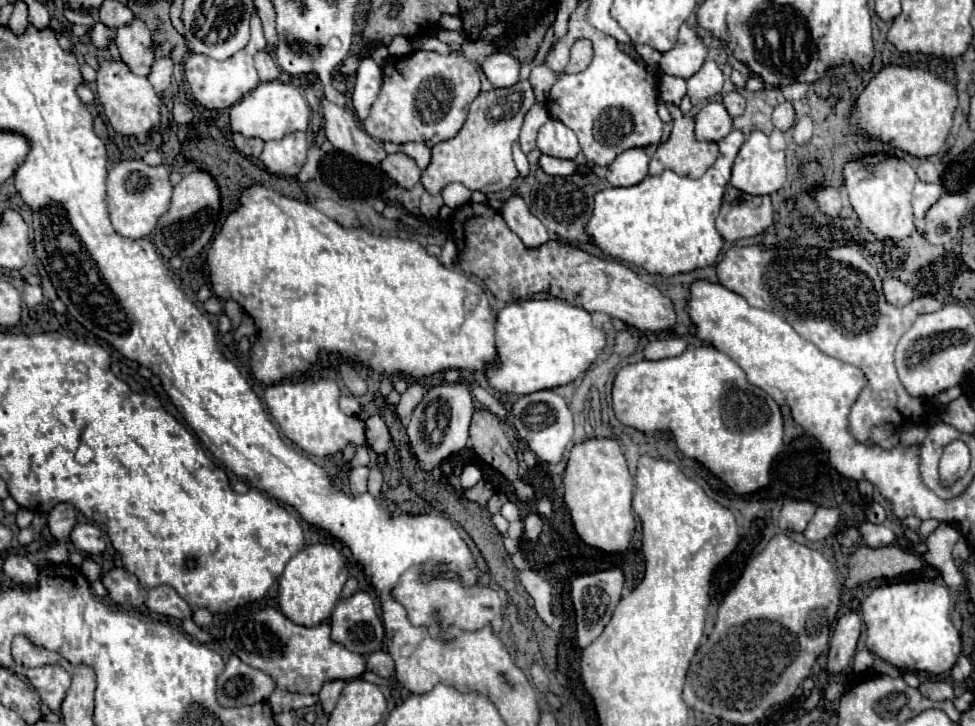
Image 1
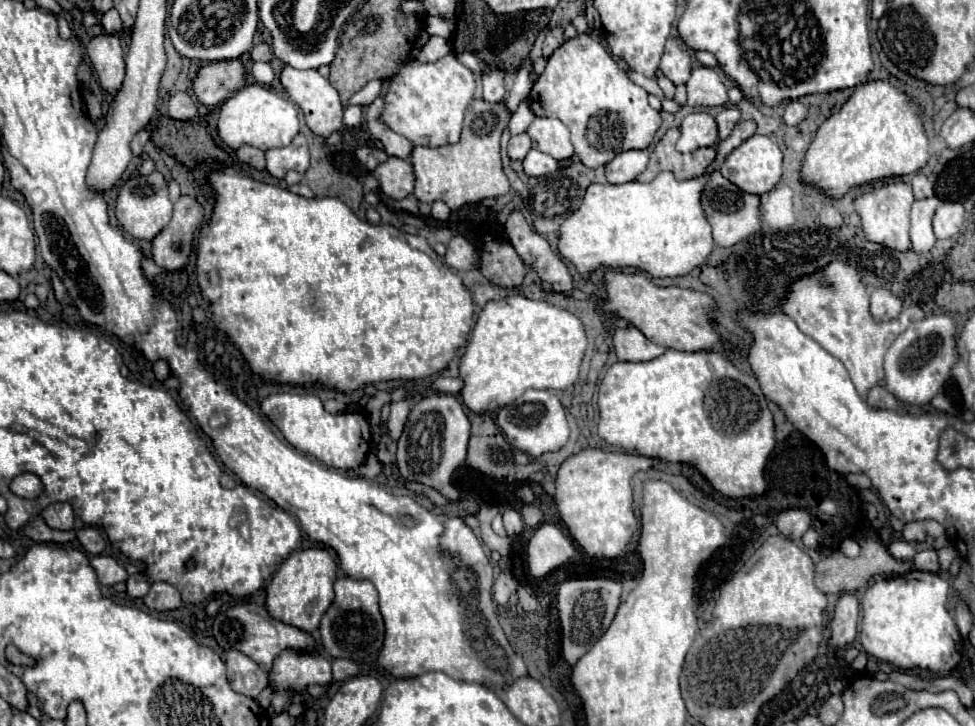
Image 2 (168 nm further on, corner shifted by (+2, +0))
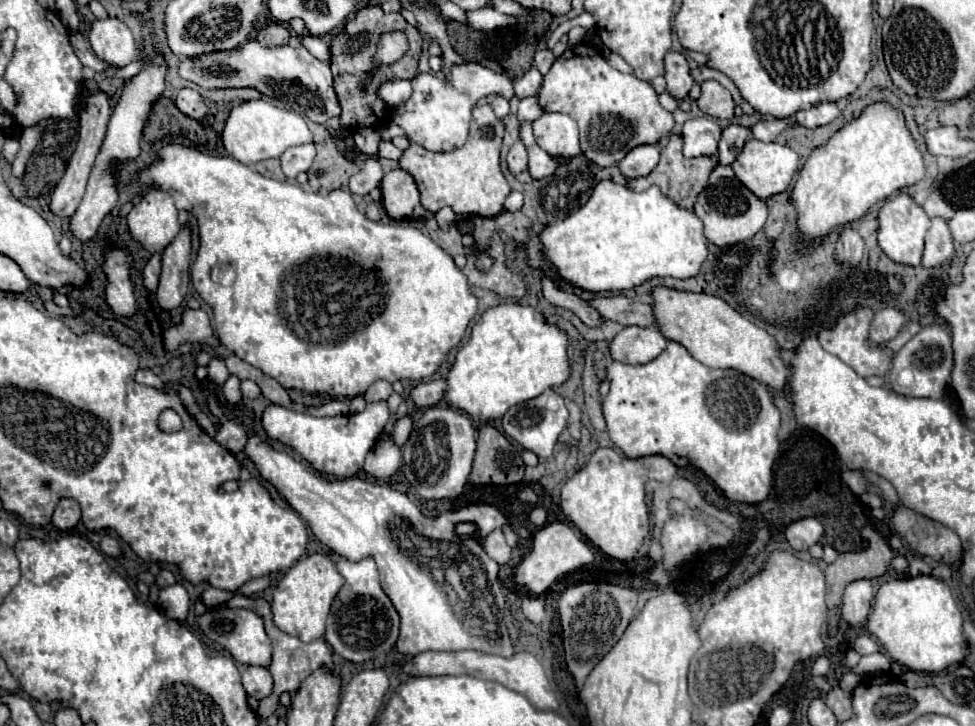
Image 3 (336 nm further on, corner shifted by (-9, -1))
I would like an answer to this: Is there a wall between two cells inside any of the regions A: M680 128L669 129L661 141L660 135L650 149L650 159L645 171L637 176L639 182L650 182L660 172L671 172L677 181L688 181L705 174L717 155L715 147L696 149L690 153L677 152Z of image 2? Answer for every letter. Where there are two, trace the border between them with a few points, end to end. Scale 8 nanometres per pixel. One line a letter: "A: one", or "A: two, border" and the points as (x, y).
A: one

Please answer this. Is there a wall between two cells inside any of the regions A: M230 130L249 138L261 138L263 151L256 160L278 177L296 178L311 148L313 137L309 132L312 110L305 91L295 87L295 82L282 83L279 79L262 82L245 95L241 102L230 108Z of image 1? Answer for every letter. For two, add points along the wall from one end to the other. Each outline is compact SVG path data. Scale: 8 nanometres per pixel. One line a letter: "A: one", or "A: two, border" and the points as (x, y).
A: two, border (308, 131), (297, 130), (281, 138), (264, 142)

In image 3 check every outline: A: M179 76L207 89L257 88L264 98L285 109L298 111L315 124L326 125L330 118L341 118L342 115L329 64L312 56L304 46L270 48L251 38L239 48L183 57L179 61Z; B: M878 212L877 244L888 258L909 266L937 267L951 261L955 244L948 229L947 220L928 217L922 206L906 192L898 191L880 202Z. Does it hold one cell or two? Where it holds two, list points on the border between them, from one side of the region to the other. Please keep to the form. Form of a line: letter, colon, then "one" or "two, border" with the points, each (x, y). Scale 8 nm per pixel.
A: one
B: two, border (931, 217), (930, 225), (924, 234), (921, 264)

